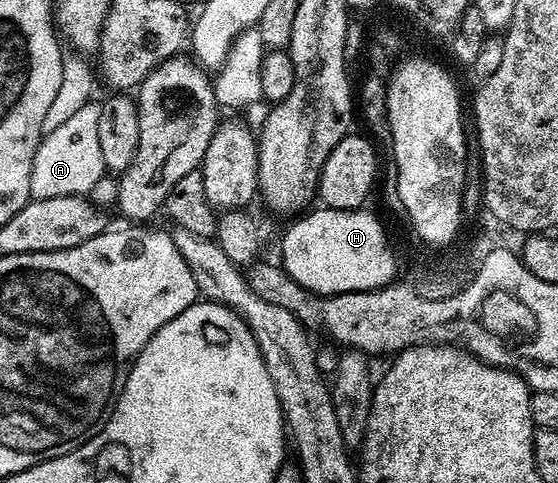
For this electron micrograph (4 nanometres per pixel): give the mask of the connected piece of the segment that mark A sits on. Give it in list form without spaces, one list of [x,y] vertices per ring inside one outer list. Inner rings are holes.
[[[87,102],[70,120],[54,132],[41,137],[34,152],[34,164],[30,172],[32,198],[53,198],[54,196],[87,196],[100,177],[106,174],[102,160],[102,148],[98,148],[98,116],[100,102]]]

